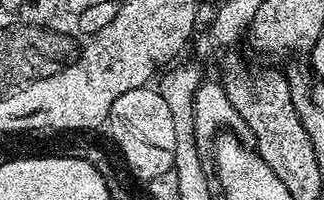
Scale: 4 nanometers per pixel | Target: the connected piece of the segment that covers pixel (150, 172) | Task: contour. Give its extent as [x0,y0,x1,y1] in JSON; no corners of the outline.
[108,86,176,181]

